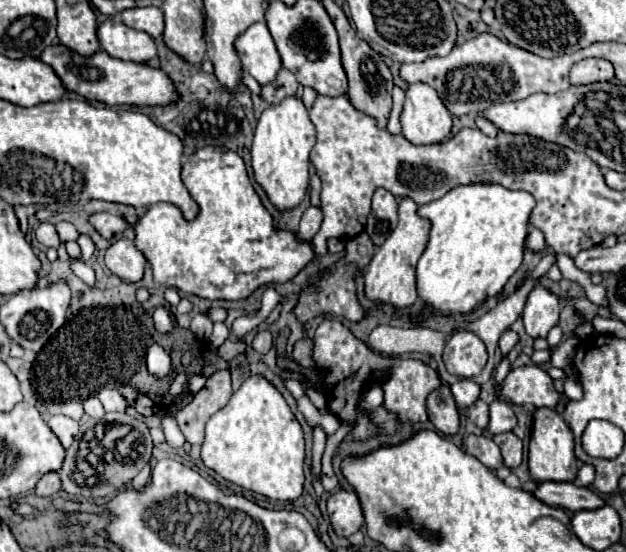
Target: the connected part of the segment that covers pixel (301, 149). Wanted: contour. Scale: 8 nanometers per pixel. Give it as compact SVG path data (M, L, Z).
M296 96L286 98L280 104L270 106L262 112L252 142L252 168L256 182L264 188L276 210L280 212L292 210L306 198L310 188L308 156L314 142L316 142L316 130L300 98Z

